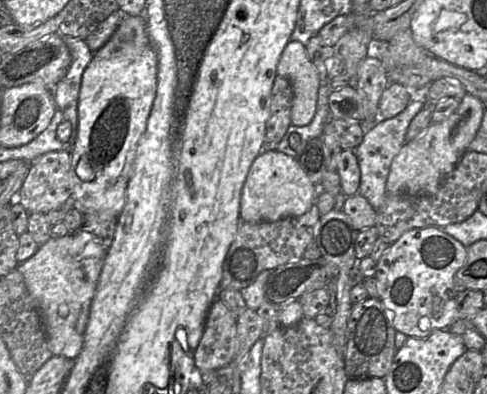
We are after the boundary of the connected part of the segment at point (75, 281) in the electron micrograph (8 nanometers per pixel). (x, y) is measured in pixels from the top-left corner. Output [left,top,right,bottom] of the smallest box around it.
[17,231,107,360]

